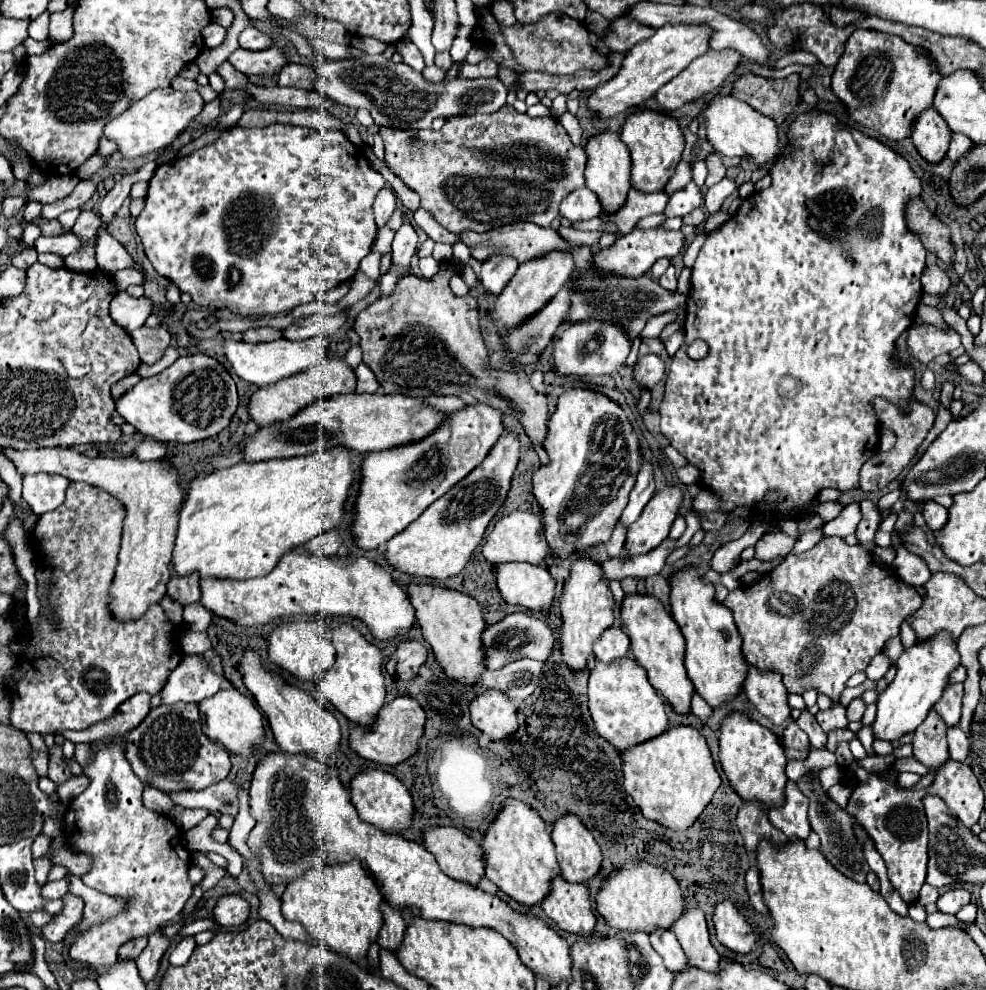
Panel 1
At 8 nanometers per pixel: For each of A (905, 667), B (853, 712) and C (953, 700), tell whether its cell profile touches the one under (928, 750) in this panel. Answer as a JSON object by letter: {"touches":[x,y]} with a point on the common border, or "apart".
{"A":{"touches":[923,719]},"B":"apart","C":{"touches":[941,717]}}

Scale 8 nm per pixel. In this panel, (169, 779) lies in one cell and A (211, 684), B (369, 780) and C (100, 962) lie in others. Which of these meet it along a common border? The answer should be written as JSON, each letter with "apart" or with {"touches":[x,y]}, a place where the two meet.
{"A":{"touches":[180,702]},"B":"apart","C":{"touches":[130,764]}}

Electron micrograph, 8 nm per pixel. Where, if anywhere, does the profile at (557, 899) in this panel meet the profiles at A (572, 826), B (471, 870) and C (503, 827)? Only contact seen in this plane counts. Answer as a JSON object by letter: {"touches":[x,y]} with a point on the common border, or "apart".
{"A":{"touches":[570,880]},"B":"apart","C":{"touches":[548,887]}}

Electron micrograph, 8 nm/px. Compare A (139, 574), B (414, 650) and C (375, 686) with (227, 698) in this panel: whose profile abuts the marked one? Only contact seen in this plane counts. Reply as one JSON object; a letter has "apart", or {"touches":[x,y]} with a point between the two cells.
{"A":"apart","B":"apart","C":"apart"}

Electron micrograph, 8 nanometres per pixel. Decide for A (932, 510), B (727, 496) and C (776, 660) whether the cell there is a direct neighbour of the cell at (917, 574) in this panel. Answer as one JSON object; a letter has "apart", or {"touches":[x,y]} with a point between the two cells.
{"A":"apart","B":"apart","C":{"touches":[900,578]}}

